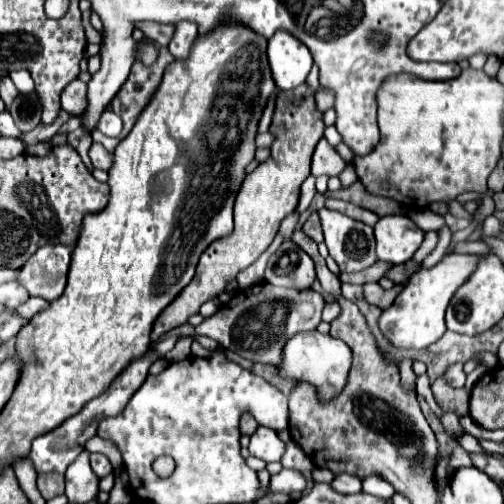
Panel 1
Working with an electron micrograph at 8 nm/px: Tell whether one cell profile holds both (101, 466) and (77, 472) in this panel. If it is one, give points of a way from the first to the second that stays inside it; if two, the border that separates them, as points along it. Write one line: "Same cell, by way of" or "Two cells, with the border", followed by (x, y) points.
Two cells, with the border (91, 454), (90, 461), (92, 471), (98, 476), (99, 480)

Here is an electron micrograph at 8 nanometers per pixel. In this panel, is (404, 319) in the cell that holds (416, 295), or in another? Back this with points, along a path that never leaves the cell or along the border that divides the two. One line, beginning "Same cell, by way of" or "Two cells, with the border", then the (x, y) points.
Same cell, by way of (409, 306)

